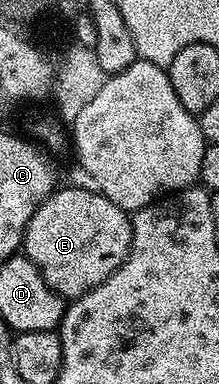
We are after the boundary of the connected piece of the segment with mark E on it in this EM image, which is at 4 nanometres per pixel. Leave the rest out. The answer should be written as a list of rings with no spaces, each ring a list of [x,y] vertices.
[[[57,188],[34,211],[24,226],[23,256],[38,267],[42,279],[65,299],[86,295],[98,287],[128,258],[132,246],[132,222],[120,209],[95,188]]]

